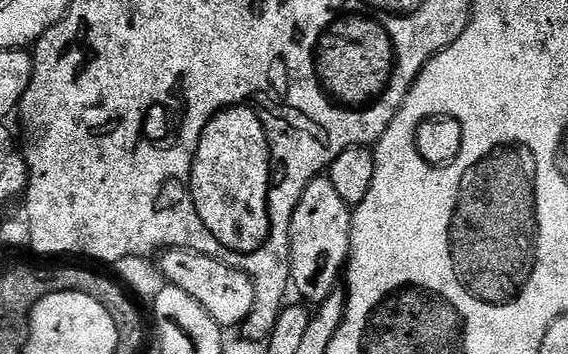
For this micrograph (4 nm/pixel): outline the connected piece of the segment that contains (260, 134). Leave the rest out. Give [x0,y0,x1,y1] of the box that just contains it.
[188,104,271,254]

